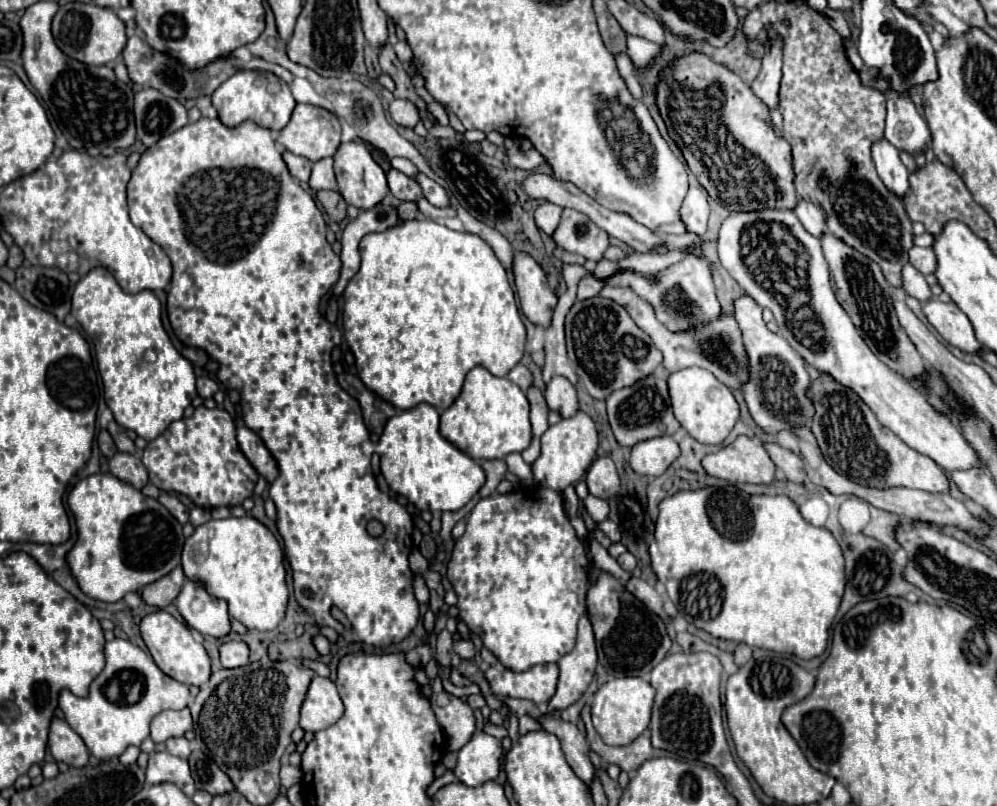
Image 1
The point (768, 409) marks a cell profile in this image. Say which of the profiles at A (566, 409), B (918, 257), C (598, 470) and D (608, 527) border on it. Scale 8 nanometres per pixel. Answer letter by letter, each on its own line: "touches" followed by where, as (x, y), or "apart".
A: apart
B: apart
C: apart
D: apart

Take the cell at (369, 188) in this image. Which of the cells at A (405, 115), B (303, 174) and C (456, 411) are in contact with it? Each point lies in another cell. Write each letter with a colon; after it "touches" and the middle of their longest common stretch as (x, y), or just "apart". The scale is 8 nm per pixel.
A: apart
B: apart
C: apart

